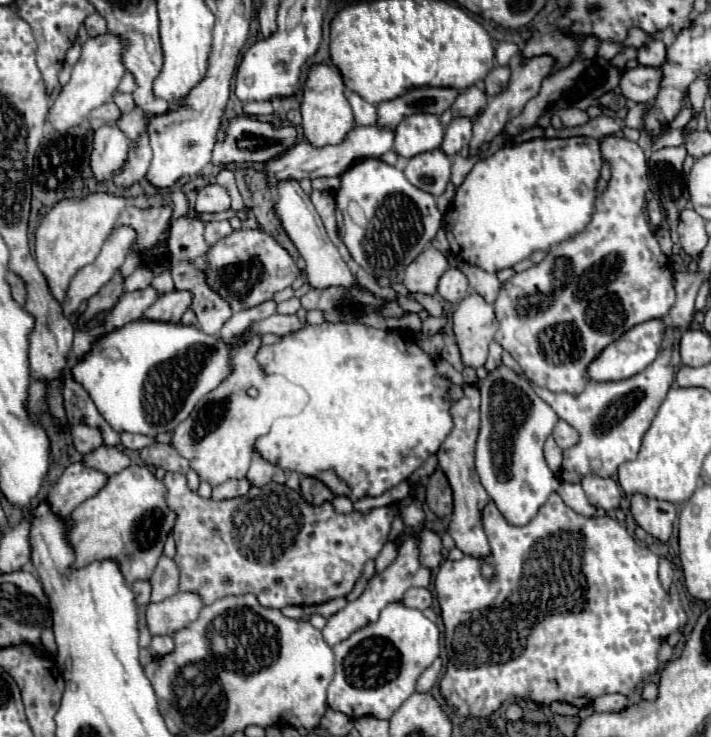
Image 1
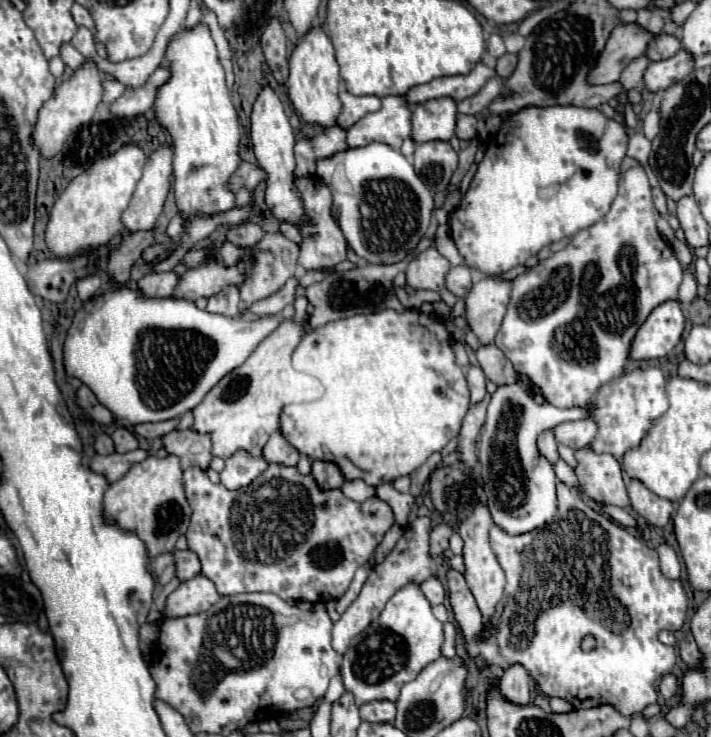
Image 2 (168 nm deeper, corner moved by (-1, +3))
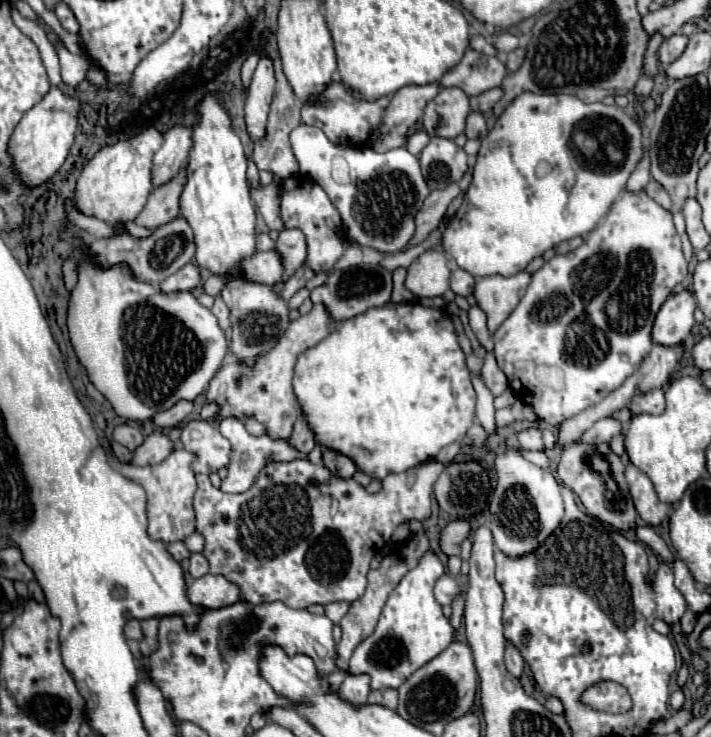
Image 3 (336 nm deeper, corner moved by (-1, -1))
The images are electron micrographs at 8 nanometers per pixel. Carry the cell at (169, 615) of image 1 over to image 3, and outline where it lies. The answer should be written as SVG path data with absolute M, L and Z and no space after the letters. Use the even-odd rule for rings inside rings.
M206 574L202 578L196 578L188 586L188 598L194 604L216 610L216 608L230 606L230 604L238 602L240 592L238 592L238 586L234 582L230 582L230 580L226 580L224 576Z

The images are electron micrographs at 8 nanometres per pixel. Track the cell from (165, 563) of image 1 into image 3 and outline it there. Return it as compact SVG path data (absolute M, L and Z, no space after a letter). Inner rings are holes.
M192 554L190 556L190 576L192 578L204 576L204 574L208 574L208 570L210 570L210 566L208 566L206 556L202 556L202 554Z

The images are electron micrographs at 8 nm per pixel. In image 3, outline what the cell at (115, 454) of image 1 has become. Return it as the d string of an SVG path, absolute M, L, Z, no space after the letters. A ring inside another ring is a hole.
M122 424L122 426L116 426L114 428L114 440L120 442L122 446L130 448L130 450L136 450L142 444L144 436L136 428L132 428L128 424Z

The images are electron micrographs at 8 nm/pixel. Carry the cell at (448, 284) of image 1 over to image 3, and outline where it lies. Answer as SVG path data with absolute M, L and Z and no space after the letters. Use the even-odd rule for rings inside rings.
M456 270L450 276L450 288L454 294L470 296L474 292L474 276L468 274L466 270Z

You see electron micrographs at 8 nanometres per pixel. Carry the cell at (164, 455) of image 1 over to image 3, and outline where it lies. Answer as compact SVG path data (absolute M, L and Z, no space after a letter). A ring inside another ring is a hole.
M192 420L184 424L180 442L186 450L196 454L196 462L192 464L194 472L212 474L230 464L232 444L218 432L214 422Z

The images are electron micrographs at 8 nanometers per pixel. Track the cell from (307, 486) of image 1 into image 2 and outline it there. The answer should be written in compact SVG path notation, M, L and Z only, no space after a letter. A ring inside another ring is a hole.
M314 460L312 462L312 476L314 476L318 488L322 488L322 490L334 490L344 484L344 476L342 476L340 468L332 462Z

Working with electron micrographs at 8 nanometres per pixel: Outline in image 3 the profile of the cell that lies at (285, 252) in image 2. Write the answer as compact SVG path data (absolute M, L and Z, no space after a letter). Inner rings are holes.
M284 228L276 240L276 250L284 260L284 280L290 278L296 268L300 268L306 260L306 236L298 228Z

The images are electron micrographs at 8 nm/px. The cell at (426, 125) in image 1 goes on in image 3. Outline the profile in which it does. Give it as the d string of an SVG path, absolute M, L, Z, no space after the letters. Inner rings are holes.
M442 88L440 94L424 110L424 130L430 136L456 138L464 132L468 114L470 98L466 92L462 92L462 88Z

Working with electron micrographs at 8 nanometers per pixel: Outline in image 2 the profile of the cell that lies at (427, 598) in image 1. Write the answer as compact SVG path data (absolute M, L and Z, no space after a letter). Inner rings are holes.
M430 578L430 580L422 582L420 590L424 592L424 596L430 604L442 604L444 602L444 588L442 588L438 578Z

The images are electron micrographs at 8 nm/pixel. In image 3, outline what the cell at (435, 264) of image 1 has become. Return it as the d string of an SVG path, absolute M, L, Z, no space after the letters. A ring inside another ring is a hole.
M426 250L410 266L406 276L406 288L416 298L442 296L448 290L450 268L442 250Z

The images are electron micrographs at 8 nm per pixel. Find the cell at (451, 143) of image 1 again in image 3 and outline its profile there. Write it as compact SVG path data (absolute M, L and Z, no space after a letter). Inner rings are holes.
M470 112L466 120L466 136L468 138L482 138L486 134L486 120L480 112Z

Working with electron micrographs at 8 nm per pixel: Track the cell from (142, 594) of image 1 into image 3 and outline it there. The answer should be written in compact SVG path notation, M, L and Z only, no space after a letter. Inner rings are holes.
M178 540L178 542L174 542L174 544L168 544L168 550L170 550L170 554L172 554L176 560L180 560L180 562L190 556L190 552L188 552L188 548L186 548L186 544L184 544L182 540Z

